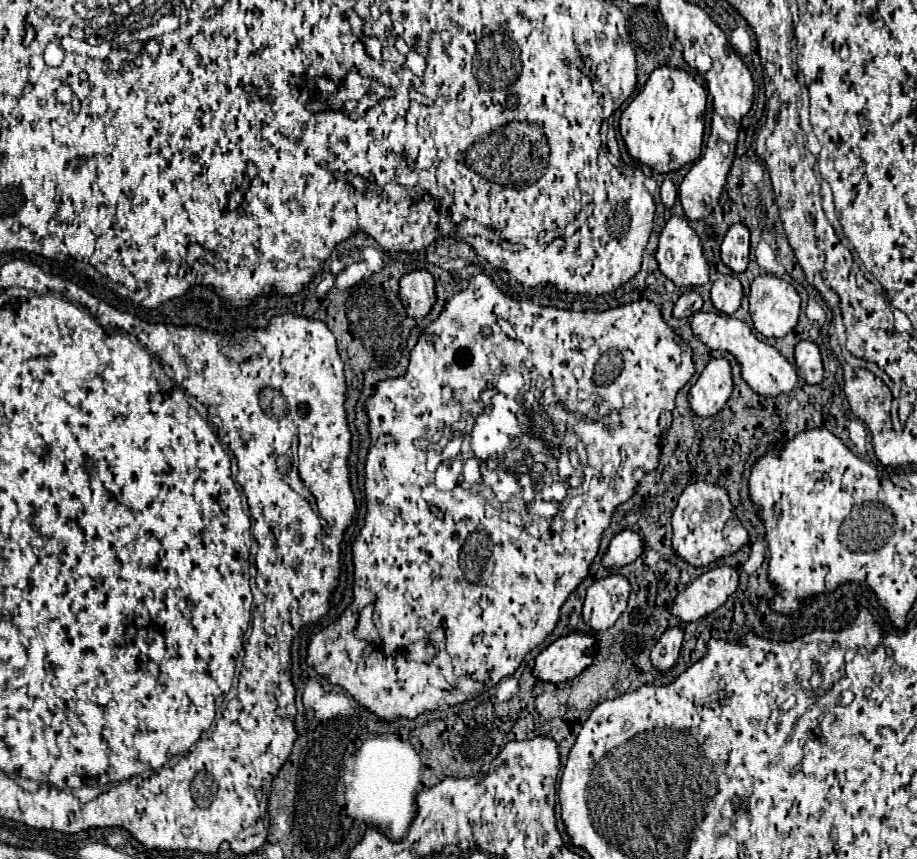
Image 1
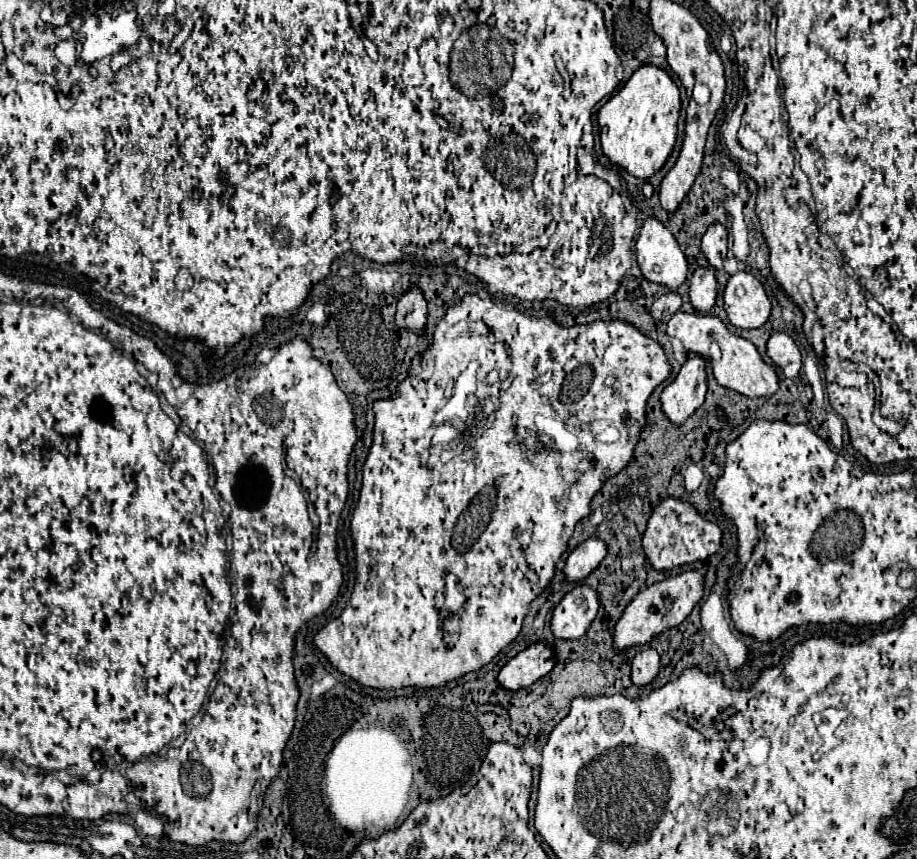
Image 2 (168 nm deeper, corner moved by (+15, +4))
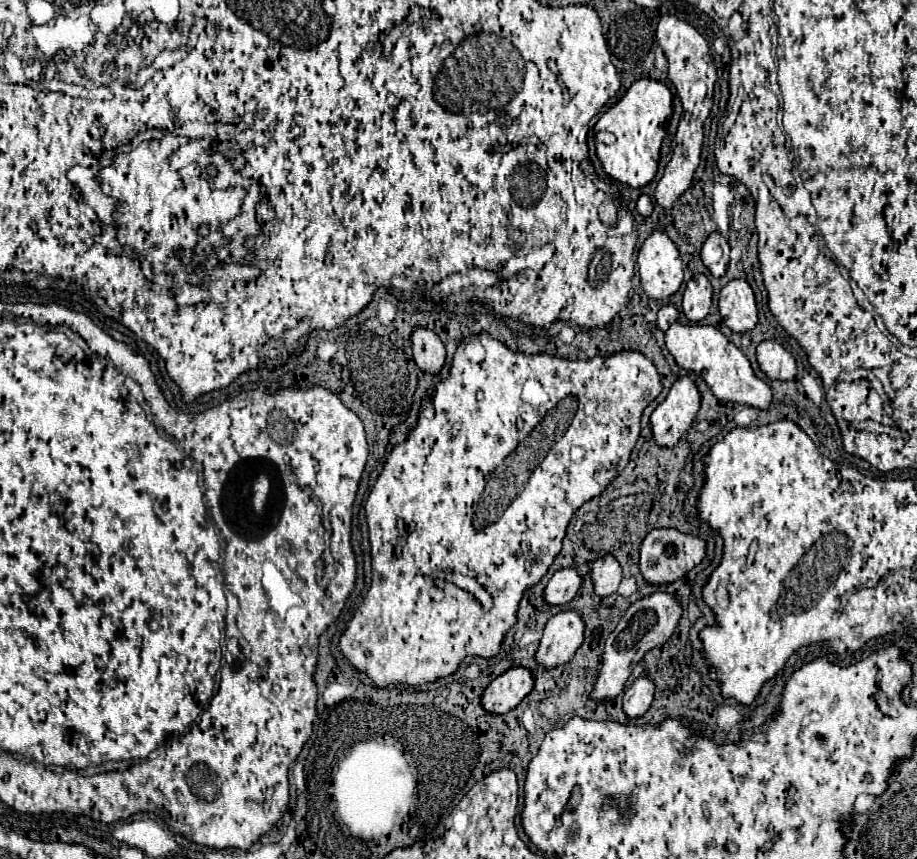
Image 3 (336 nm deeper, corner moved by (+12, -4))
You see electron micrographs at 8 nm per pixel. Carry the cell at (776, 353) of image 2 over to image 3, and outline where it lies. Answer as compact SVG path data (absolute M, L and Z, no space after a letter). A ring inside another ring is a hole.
M762 341L756 347L756 361L760 365L760 371L768 379L790 381L796 375L794 357L782 345L778 345L774 341Z

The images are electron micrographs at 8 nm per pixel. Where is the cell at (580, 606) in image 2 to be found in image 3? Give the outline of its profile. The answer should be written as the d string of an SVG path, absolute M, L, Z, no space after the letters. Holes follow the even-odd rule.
M560 611L552 615L544 627L536 663L546 671L556 669L572 659L584 641L584 621L576 611Z

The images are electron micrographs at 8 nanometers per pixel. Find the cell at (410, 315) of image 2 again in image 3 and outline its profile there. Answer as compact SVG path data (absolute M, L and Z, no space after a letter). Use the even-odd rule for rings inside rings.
M426 327L414 329L412 333L412 351L414 351L414 363L430 375L438 375L446 361L446 349L440 337L434 331L428 331Z

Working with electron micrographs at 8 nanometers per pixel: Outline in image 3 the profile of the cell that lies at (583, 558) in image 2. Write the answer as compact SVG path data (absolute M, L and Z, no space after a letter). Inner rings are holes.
M574 567L560 569L552 575L548 585L544 587L544 603L552 607L564 607L568 601L574 599L582 583L582 577L576 573Z

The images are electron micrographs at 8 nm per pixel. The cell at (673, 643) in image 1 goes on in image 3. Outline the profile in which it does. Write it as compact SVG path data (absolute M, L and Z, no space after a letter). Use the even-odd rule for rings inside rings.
M648 677L636 679L622 697L622 709L624 709L626 717L628 719L642 717L648 711L652 697L654 697L654 683Z

